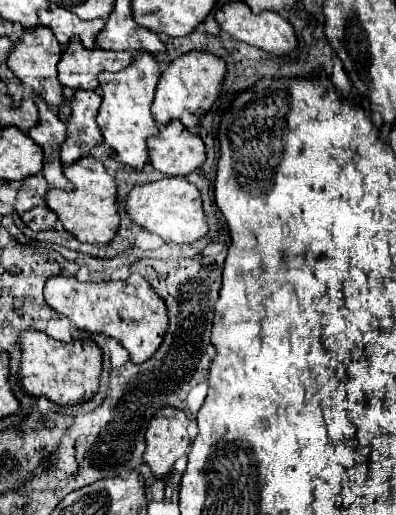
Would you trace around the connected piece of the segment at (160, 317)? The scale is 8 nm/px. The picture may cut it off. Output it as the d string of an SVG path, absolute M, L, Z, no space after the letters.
M134 273L128 281L106 281L106 283L80 283L76 277L54 275L44 287L46 303L60 315L66 315L76 329L86 333L100 333L120 341L134 363L144 363L162 345L168 311L164 299L150 287L150 283Z

